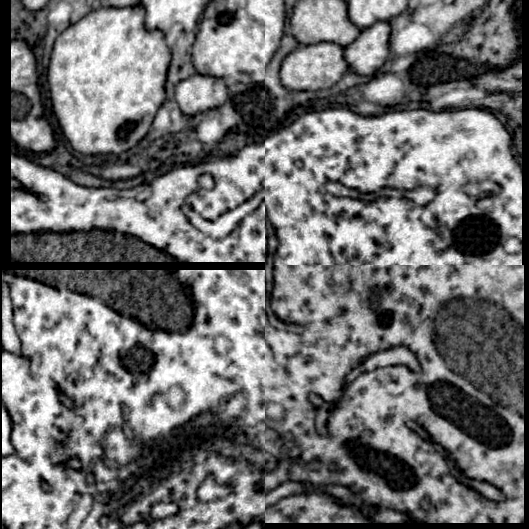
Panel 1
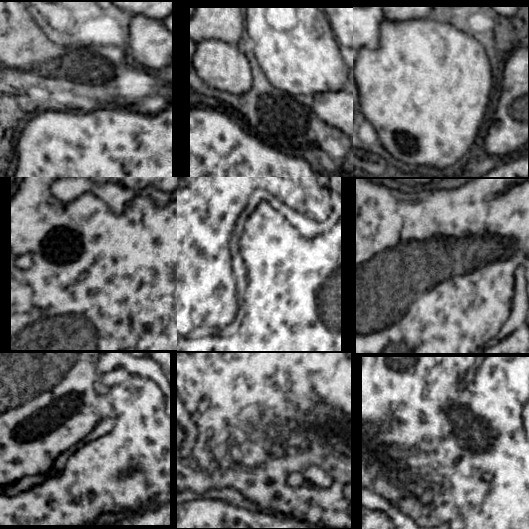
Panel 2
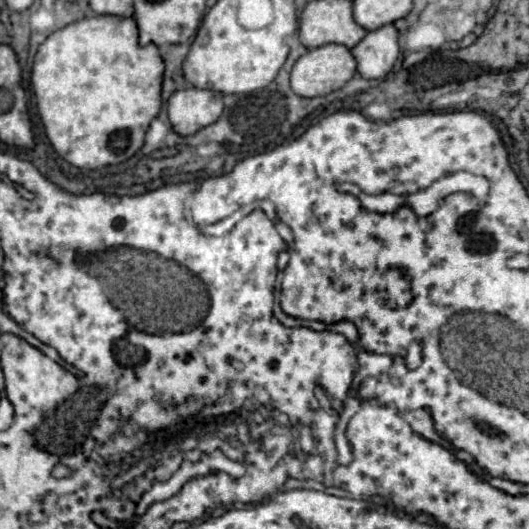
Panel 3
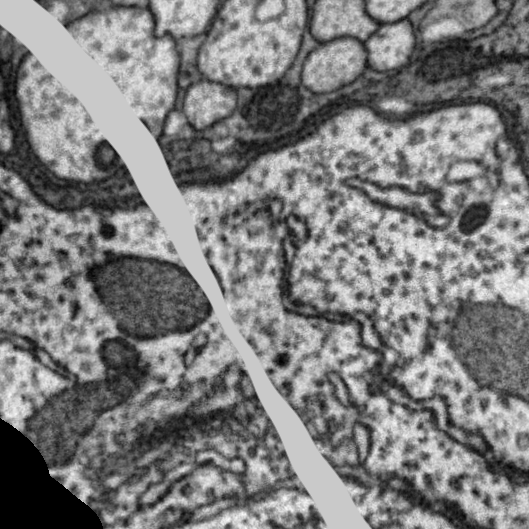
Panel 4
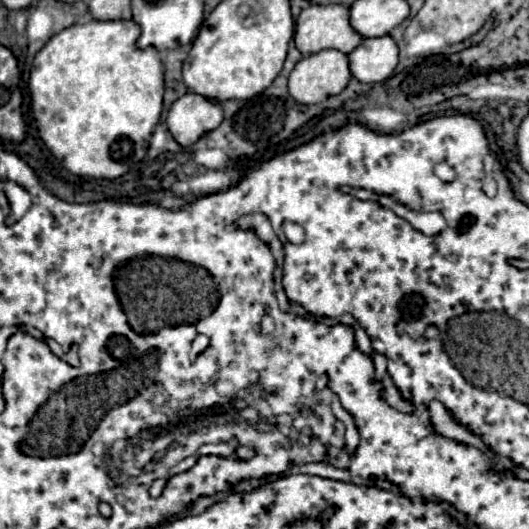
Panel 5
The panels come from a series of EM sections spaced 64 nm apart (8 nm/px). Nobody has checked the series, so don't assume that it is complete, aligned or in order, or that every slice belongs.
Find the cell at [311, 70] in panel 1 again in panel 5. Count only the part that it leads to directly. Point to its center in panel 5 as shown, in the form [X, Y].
[317, 77]

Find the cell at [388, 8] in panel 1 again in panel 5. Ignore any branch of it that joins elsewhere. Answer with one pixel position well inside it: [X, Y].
[377, 14]

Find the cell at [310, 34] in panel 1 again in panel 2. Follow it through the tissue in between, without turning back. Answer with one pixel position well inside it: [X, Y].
[218, 15]

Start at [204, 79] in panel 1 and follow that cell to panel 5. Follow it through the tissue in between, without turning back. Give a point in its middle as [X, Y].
[194, 114]

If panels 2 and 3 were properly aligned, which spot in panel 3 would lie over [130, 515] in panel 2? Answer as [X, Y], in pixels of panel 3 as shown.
[391, 520]

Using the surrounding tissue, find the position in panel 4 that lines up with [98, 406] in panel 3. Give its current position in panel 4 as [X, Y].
[89, 412]

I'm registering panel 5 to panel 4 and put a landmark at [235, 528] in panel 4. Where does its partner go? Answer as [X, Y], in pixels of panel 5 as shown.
[240, 524]

